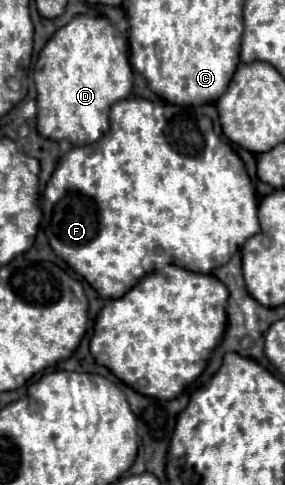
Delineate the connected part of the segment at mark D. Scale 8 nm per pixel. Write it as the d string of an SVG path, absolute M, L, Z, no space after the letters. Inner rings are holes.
M75 16L67 26L59 28L41 50L33 79L37 90L37 130L43 138L61 142L69 140L73 146L97 142L109 130L109 110L117 100L131 94L133 70L129 64L129 42L105 16Z

